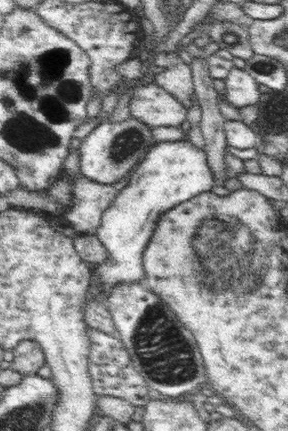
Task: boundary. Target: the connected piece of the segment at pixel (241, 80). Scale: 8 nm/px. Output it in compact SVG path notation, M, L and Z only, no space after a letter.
M233 67L226 79L226 93L224 96L233 107L244 107L258 103L260 99L259 84L245 71Z

